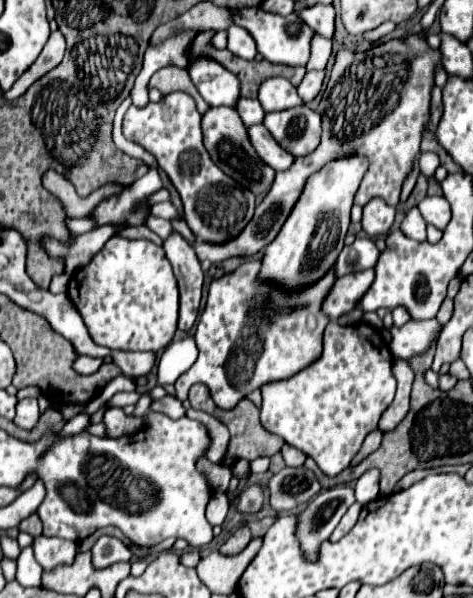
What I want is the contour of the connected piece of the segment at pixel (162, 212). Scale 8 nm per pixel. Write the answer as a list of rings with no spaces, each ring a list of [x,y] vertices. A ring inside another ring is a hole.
[[[171,202],[153,204],[151,212],[153,212],[153,216],[157,216],[157,218],[163,218],[163,220],[167,220],[167,222],[173,222],[173,220],[179,220],[179,218],[181,218],[181,216],[179,216],[179,212],[175,210],[175,206],[173,206]]]

